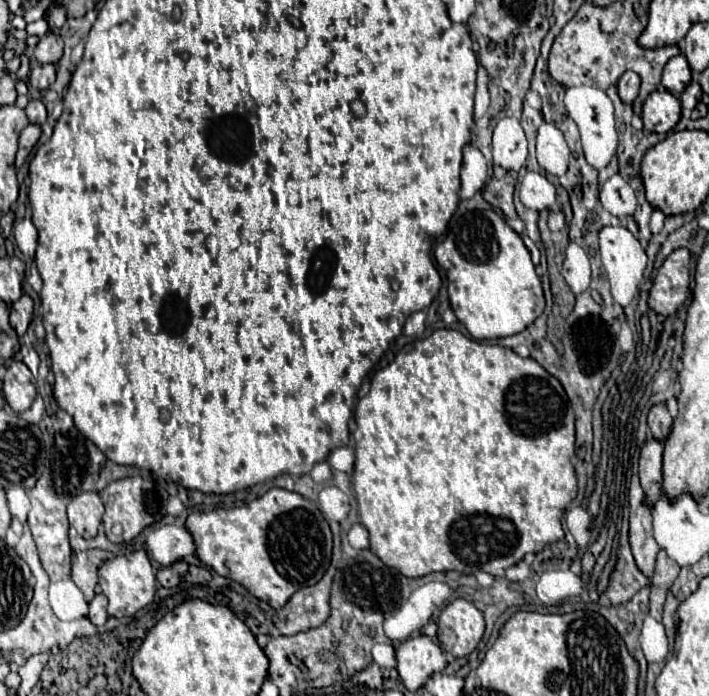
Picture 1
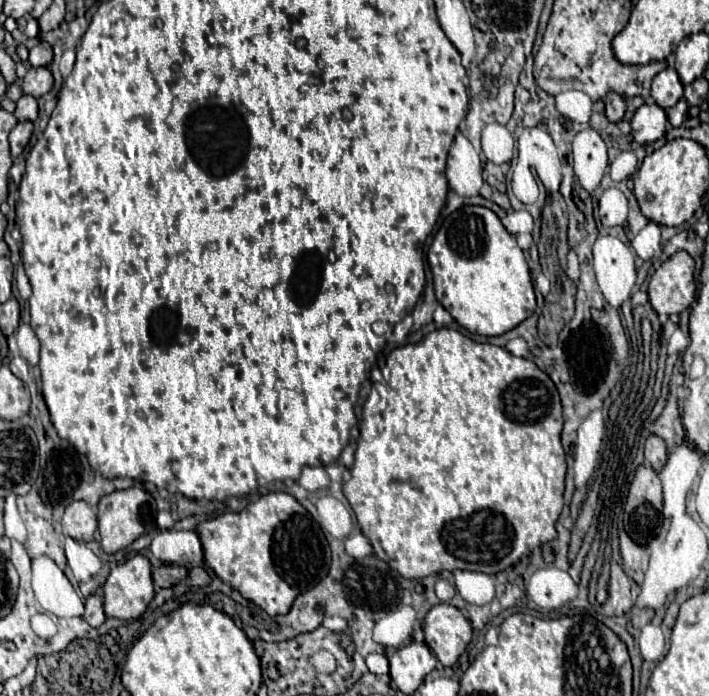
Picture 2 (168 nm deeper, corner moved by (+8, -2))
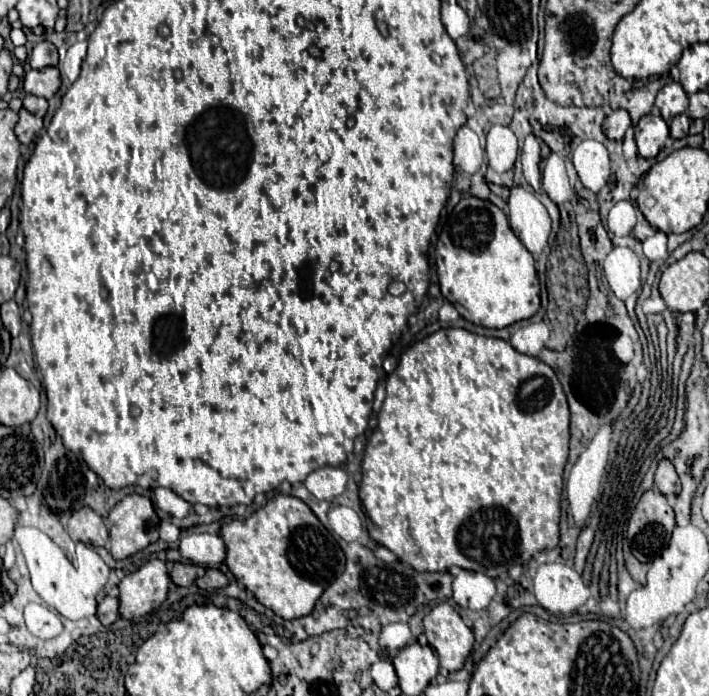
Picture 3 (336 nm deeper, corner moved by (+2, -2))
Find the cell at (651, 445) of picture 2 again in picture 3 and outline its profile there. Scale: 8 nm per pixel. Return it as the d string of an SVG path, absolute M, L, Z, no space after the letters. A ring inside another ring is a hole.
M661 461L659 467L657 467L657 473L655 473L655 487L659 493L663 495L679 495L681 491L681 483L679 483L679 477L677 477L677 471L675 467L671 465L671 461Z

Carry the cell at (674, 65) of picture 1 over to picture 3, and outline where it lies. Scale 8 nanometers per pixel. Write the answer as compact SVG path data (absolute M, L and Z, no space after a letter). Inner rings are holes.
M667 83L655 99L655 107L659 111L659 115L669 123L673 117L683 115L687 111L687 93L683 91L683 87L679 83Z

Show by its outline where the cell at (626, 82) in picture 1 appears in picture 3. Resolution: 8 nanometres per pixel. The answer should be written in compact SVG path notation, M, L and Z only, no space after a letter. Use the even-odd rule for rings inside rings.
M617 109L617 111L613 111L613 113L605 119L605 123L603 123L603 133L605 133L605 137L611 139L611 141L623 141L623 137L625 137L625 133L627 133L629 127L631 127L631 117L629 117L629 113L623 111L623 109Z

